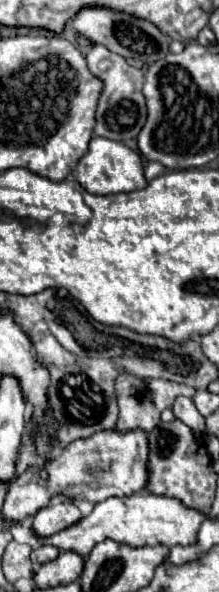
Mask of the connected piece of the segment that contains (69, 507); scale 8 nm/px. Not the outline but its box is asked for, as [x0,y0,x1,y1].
[34,500,82,536]

